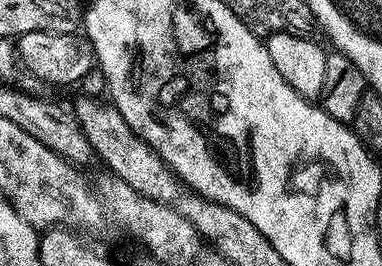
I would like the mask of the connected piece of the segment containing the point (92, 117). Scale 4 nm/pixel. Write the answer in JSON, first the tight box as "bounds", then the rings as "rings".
{"bounds":[71,95,183,205],"rings":[[[78,95],[78,100],[71,104],[71,111],[76,116],[87,142],[93,147],[96,159],[101,159],[117,175],[120,183],[131,186],[141,196],[156,201],[157,204],[176,205],[183,193],[183,185],[171,169],[157,157],[156,152],[147,142],[138,138],[131,126],[123,122],[123,114],[112,103],[95,96]]]}

